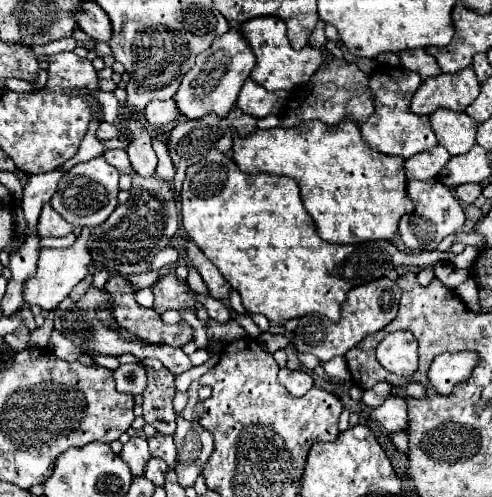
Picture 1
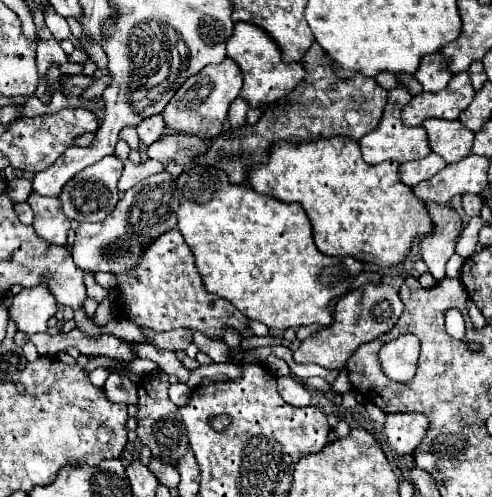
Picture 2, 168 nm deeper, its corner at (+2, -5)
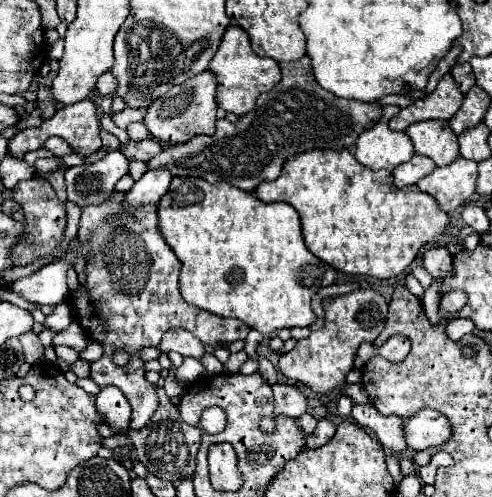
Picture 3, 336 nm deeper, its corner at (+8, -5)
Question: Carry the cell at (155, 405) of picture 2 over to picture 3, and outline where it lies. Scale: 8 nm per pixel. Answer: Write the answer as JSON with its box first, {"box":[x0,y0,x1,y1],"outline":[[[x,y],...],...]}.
{"box":[126,387,202,481],"outline":[[[156,387],[156,393],[158,393],[160,403],[158,403],[158,409],[154,411],[154,415],[150,417],[148,425],[144,425],[144,429],[130,429],[128,427],[126,437],[136,447],[138,461],[156,477],[168,479],[168,481],[180,481],[180,479],[192,477],[194,467],[196,467],[196,451],[200,445],[202,431],[198,427],[190,427],[182,421],[178,407],[166,397],[162,387]]]}

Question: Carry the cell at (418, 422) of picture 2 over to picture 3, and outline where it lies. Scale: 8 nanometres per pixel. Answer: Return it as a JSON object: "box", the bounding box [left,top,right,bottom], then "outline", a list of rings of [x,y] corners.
{"box":[402,409,450,451],"outline":[[[422,409],[416,415],[404,419],[402,431],[406,445],[414,451],[442,445],[450,437],[448,419],[434,409]]]}

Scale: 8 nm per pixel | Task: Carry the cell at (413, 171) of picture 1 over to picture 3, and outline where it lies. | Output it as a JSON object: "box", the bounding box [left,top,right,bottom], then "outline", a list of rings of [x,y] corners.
{"box":[392,155,436,187],"outline":[[[414,155],[410,161],[398,165],[392,175],[394,175],[394,185],[396,187],[408,187],[408,185],[416,185],[422,177],[426,177],[428,173],[432,173],[436,169],[434,161],[424,157],[424,155]]]}

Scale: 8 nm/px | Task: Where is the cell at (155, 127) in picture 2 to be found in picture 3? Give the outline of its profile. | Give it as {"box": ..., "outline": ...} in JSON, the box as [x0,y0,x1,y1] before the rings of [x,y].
{"box":[128,123,148,141],"outline":[[[132,123],[128,125],[128,135],[132,141],[142,141],[142,139],[148,139],[148,127],[144,123]]]}

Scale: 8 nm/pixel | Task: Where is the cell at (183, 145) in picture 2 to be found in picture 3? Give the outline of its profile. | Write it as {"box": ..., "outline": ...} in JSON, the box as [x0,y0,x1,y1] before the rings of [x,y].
{"box":[120,137,164,161],"outline":[[[148,137],[148,139],[144,139],[144,141],[140,141],[140,143],[136,143],[136,141],[130,141],[128,145],[122,145],[120,147],[120,151],[126,155],[126,157],[130,157],[130,159],[140,159],[140,161],[150,161],[156,153],[160,153],[164,147],[160,145],[160,141],[156,141],[154,137]]]}

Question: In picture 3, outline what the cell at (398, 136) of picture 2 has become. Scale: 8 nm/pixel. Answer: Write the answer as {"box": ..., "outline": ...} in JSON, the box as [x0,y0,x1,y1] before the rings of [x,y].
{"box":[354,105,414,171],"outline":[[[388,105],[382,109],[380,121],[364,131],[354,147],[356,159],[368,167],[368,169],[388,169],[392,171],[396,165],[406,163],[414,157],[412,141],[406,131],[392,131],[388,127],[390,117],[394,117],[400,111],[396,105]]]}

